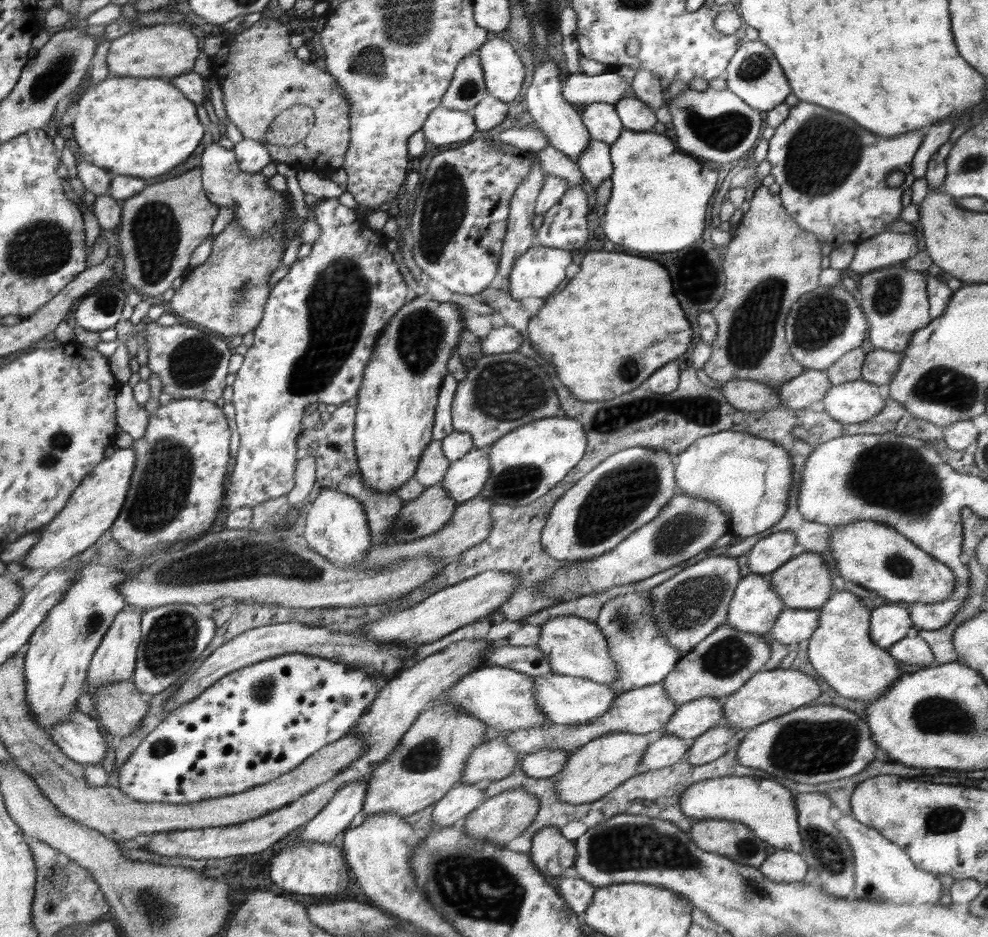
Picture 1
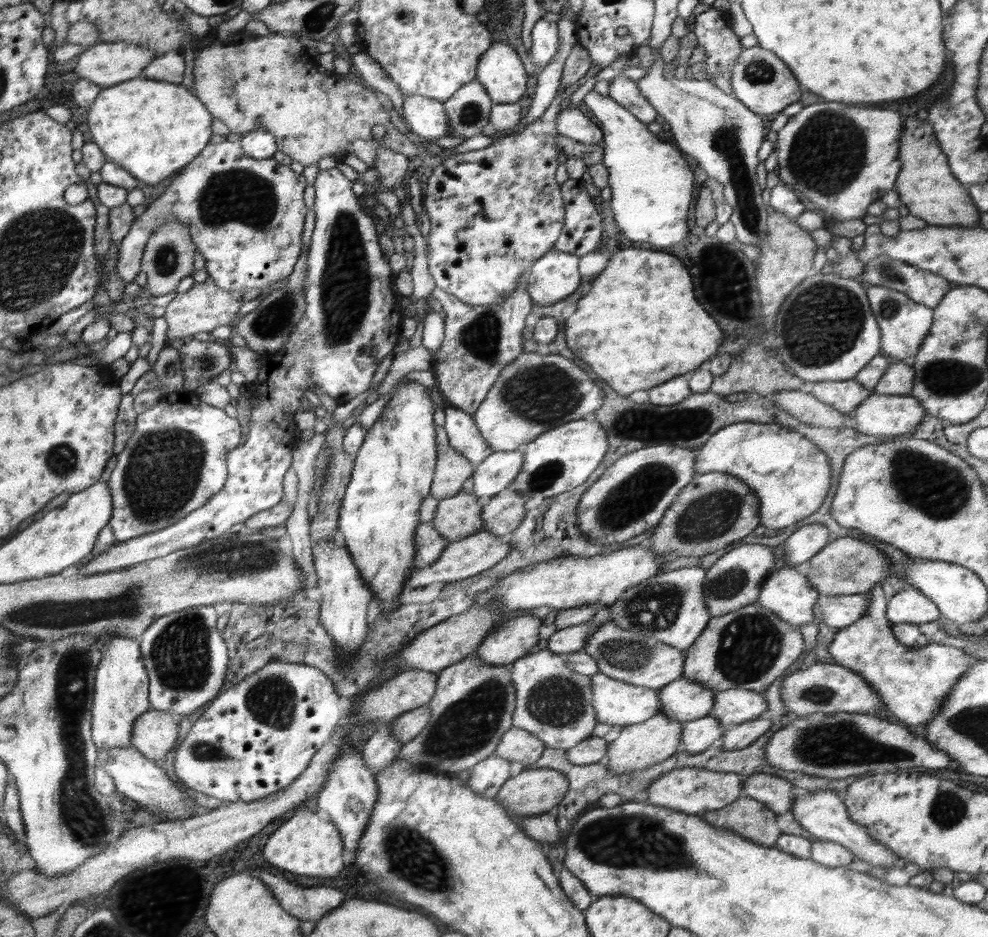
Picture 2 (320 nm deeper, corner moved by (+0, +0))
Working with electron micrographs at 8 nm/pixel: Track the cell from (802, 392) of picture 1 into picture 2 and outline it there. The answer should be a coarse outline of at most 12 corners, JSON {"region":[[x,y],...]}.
{"region":[[856,379],[808,385],[823,404],[852,413],[873,393]]}

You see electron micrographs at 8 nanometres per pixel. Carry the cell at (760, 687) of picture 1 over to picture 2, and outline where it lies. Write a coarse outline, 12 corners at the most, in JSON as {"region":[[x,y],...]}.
{"region":[[836,662],[784,679],[785,709],[799,716],[878,716],[883,700]]}

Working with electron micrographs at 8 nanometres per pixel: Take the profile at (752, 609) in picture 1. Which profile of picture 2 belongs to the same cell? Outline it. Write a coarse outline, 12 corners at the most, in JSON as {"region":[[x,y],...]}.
{"region":[[785,566],[757,603],[791,625],[815,620],[818,591]]}

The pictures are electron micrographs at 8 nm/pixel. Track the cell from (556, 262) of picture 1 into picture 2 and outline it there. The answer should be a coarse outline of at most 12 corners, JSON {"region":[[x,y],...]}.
{"region":[[550,250],[526,274],[533,303],[580,286],[578,256]]}

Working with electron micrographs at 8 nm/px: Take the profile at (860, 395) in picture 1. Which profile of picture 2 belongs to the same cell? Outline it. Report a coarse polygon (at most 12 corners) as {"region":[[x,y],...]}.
{"region":[[875,391],[851,413],[857,432],[915,431],[926,410],[914,396]]}

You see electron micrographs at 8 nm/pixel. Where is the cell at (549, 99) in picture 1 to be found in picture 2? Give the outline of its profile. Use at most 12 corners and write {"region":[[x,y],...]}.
{"region":[[538,19],[531,32],[530,58],[540,75],[559,45],[552,21]]}

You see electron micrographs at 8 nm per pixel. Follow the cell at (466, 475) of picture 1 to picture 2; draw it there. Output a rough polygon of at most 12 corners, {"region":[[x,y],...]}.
{"region":[[518,449],[476,466],[467,491],[483,503],[508,489],[522,468]]}

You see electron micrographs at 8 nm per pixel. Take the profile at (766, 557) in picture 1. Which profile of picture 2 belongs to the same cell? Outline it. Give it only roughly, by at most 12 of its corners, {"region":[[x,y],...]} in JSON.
{"region":[[822,523],[799,524],[785,540],[788,566],[816,557],[829,541]]}

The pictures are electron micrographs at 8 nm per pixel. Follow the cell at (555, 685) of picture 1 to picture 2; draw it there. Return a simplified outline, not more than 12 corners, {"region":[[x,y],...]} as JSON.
{"region":[[600,672],[590,678],[602,724],[625,727],[660,712],[657,690]]}

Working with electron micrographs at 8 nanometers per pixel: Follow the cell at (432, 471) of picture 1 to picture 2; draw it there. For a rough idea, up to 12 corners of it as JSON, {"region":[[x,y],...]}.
{"region":[[437,428],[437,472],[440,501],[465,490],[476,466]]}

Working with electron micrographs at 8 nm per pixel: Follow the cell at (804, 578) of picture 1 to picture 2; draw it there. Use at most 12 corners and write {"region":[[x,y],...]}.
{"region":[[857,538],[830,540],[808,562],[810,584],[862,594],[890,576],[890,560]]}

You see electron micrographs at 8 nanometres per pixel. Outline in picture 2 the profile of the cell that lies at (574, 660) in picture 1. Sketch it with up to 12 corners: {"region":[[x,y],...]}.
{"region":[[603,622],[584,652],[599,672],[659,690],[684,674],[669,644]]}

